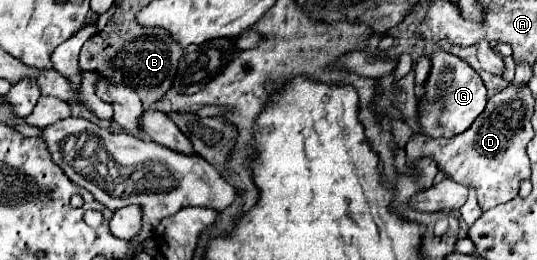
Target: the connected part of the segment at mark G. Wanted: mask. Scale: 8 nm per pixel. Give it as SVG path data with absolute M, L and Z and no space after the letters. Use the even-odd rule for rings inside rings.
M438 50L430 56L432 70L424 82L424 96L418 102L418 124L422 134L430 138L452 138L476 120L476 116L486 108L486 86L478 72L462 58Z

